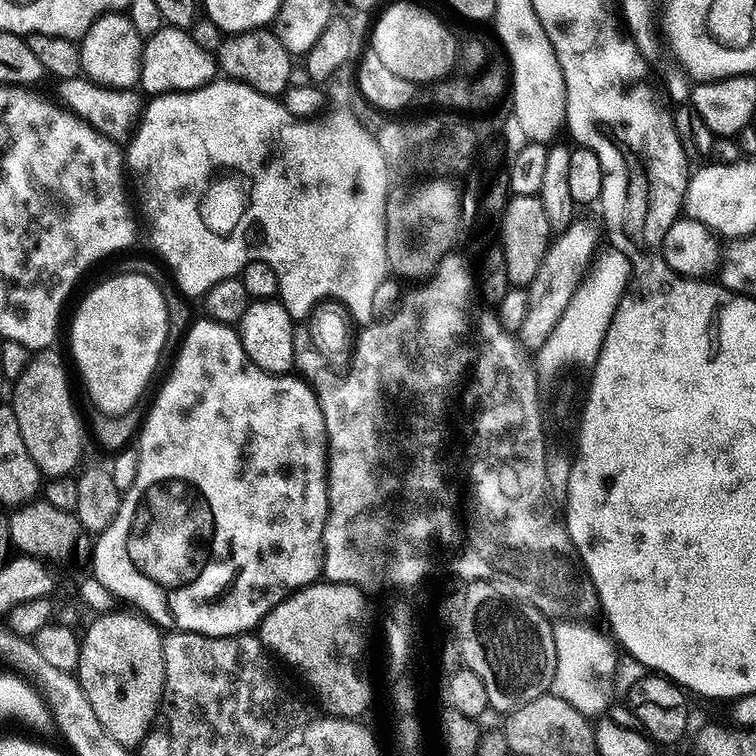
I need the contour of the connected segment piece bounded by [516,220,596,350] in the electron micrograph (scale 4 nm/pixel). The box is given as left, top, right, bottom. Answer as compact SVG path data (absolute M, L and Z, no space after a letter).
M573 221L567 225L559 236L549 245L544 255L542 266L527 287L528 302L525 321L516 333L521 347L537 350L546 344L553 334L566 306L568 306L575 290L583 281L588 267L593 261L596 249L596 234L586 224Z

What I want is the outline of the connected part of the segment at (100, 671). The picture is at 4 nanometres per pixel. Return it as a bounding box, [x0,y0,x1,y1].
[74,636,164,749]

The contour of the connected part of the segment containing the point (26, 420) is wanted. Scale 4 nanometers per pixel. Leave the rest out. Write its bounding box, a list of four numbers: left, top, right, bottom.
[10,350,86,478]

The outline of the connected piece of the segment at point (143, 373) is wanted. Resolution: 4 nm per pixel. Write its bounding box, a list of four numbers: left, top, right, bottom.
[68,274,170,416]

